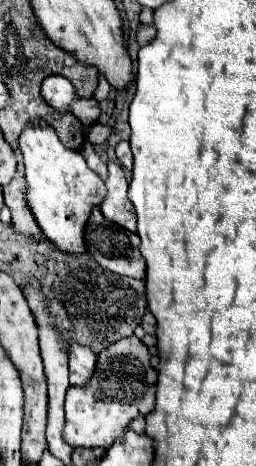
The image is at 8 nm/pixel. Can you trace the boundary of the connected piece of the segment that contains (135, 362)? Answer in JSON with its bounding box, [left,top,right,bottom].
[64,336,158,448]

